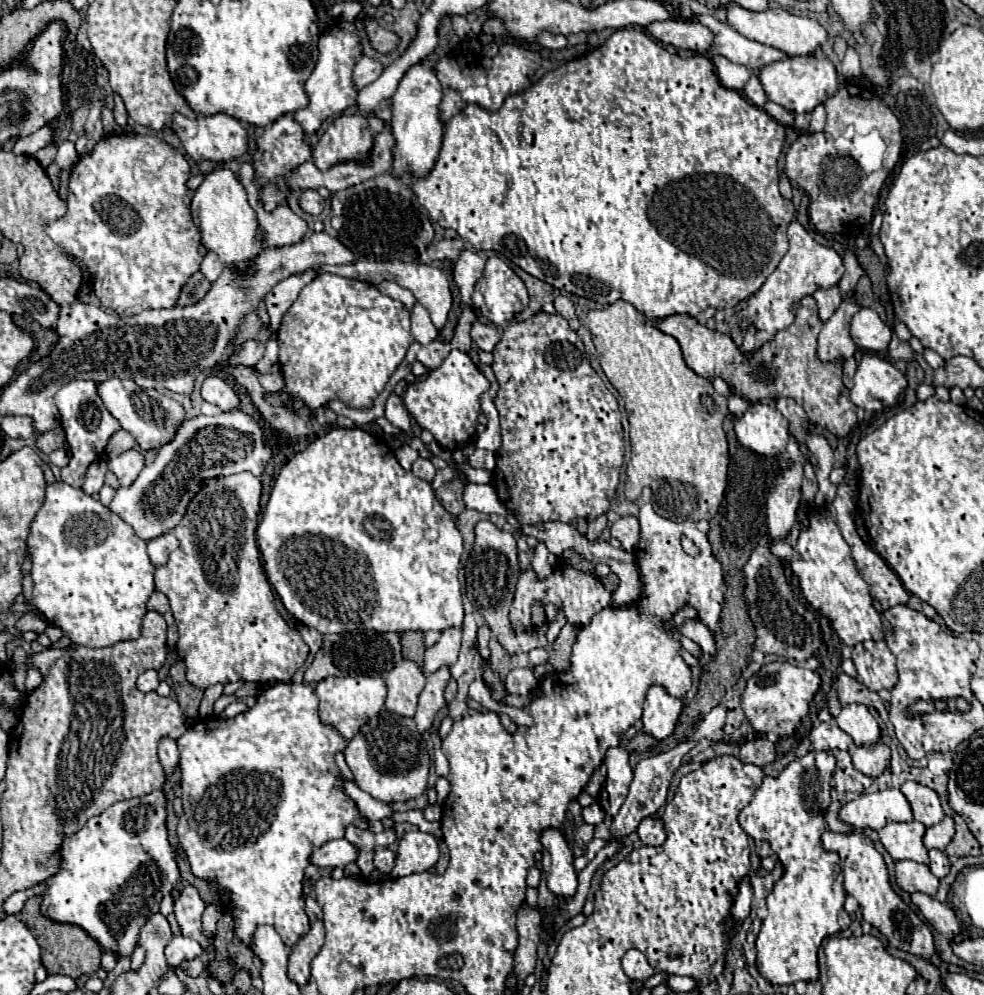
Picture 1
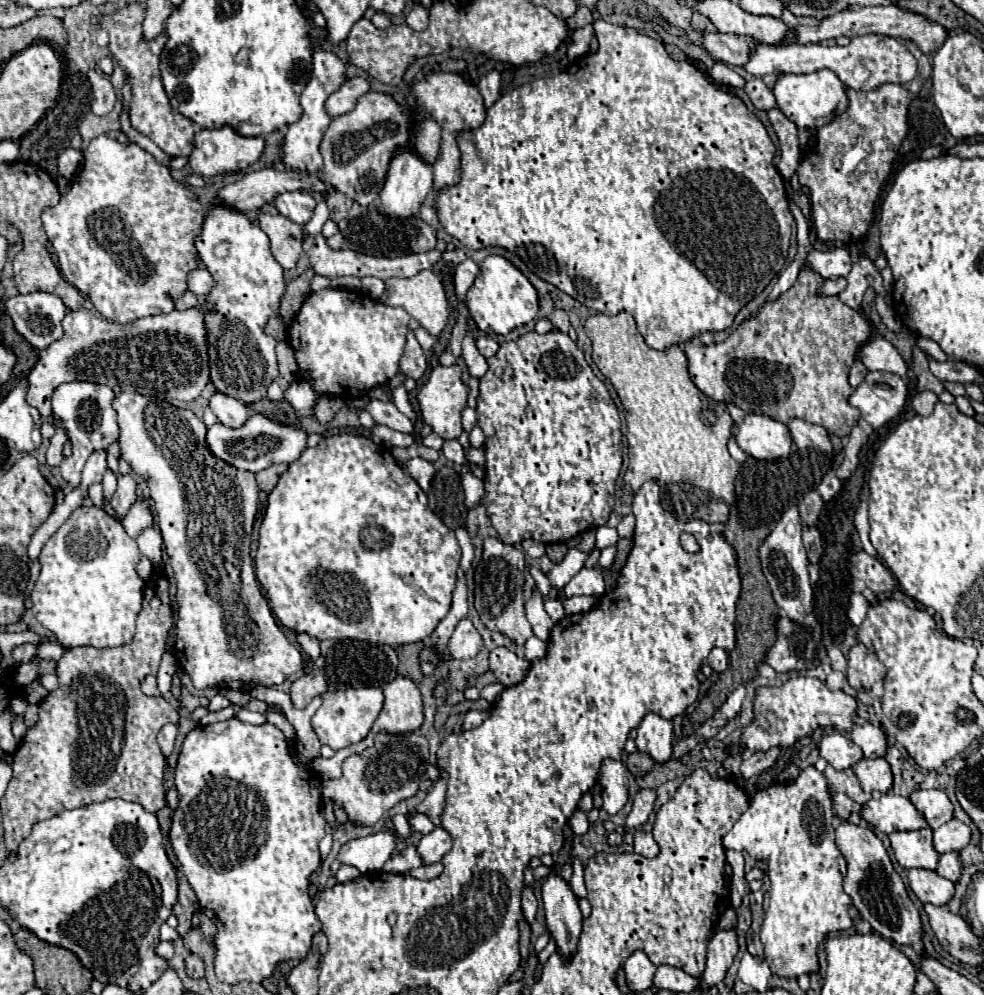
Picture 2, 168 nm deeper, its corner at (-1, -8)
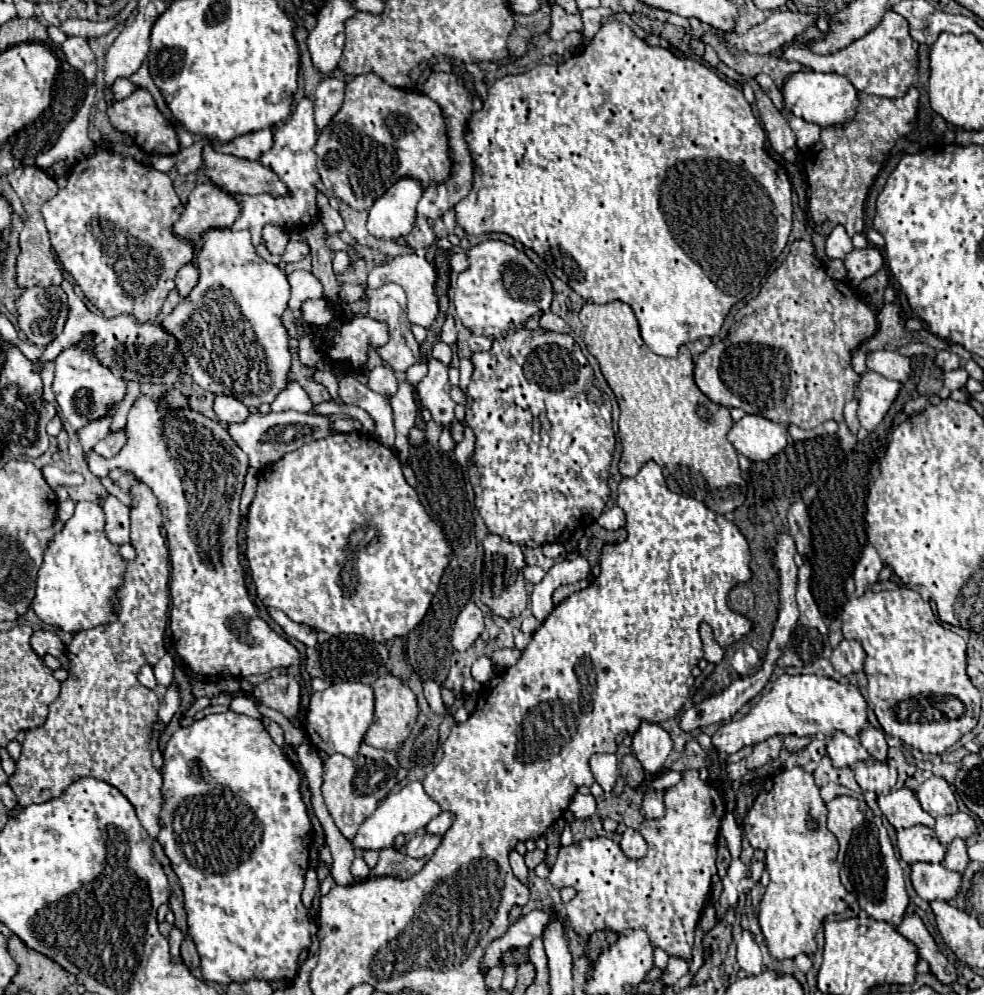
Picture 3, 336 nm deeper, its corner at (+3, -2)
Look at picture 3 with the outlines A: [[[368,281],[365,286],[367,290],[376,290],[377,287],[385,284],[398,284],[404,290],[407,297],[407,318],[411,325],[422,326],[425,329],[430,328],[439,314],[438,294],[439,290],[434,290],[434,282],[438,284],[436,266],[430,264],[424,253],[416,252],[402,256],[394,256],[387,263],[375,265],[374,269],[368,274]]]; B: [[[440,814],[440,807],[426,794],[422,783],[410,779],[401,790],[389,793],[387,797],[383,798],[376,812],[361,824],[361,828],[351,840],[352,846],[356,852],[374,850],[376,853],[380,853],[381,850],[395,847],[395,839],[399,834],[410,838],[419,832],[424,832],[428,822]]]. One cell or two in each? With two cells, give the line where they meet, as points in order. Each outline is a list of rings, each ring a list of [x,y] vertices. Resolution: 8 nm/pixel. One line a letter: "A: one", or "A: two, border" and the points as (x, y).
A: one
B: one

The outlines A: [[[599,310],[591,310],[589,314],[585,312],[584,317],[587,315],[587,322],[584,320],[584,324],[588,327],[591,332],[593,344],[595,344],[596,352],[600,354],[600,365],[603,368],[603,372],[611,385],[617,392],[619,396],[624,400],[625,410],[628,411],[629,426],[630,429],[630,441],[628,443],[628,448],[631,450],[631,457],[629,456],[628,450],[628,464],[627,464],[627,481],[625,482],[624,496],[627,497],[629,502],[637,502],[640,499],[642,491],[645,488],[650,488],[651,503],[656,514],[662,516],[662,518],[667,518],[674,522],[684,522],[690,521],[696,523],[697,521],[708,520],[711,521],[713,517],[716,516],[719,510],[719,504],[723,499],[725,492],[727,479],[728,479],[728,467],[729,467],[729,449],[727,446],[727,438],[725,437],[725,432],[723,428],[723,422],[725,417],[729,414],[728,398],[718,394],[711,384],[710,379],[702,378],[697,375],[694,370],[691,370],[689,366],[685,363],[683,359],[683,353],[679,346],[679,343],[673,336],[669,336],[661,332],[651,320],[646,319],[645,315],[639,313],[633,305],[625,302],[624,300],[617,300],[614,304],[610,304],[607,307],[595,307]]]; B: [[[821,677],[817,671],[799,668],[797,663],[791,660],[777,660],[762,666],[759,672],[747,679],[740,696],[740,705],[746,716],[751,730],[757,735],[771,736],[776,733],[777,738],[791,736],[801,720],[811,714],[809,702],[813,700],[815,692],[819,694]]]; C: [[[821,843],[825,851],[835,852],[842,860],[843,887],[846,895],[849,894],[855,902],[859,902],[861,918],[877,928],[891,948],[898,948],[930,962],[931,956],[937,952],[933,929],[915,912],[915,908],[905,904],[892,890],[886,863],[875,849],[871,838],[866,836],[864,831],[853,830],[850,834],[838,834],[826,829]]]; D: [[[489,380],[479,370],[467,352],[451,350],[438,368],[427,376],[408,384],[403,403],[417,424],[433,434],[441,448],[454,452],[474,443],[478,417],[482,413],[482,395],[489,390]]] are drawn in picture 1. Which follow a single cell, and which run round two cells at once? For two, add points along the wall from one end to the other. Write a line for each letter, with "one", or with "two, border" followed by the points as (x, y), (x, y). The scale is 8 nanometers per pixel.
A: one
B: one
C: one
D: one

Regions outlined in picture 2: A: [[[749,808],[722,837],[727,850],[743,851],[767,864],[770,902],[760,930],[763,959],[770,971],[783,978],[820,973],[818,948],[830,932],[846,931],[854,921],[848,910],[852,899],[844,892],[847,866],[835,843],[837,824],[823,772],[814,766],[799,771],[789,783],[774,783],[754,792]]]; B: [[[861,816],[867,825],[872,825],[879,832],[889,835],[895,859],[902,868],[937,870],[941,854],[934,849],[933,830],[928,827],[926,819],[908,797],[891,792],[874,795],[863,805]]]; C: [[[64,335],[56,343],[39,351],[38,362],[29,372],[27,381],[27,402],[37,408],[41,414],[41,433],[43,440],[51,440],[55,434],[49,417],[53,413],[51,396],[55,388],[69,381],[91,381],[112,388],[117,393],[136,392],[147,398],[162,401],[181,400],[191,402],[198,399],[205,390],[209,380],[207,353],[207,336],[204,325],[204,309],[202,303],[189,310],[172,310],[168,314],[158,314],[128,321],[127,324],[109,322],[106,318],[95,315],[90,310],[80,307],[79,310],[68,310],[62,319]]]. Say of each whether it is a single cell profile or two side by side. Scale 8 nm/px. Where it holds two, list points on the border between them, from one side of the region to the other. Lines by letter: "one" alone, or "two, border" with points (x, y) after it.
A: one
B: two, border (927, 827), (895, 830), (889, 835)
C: one

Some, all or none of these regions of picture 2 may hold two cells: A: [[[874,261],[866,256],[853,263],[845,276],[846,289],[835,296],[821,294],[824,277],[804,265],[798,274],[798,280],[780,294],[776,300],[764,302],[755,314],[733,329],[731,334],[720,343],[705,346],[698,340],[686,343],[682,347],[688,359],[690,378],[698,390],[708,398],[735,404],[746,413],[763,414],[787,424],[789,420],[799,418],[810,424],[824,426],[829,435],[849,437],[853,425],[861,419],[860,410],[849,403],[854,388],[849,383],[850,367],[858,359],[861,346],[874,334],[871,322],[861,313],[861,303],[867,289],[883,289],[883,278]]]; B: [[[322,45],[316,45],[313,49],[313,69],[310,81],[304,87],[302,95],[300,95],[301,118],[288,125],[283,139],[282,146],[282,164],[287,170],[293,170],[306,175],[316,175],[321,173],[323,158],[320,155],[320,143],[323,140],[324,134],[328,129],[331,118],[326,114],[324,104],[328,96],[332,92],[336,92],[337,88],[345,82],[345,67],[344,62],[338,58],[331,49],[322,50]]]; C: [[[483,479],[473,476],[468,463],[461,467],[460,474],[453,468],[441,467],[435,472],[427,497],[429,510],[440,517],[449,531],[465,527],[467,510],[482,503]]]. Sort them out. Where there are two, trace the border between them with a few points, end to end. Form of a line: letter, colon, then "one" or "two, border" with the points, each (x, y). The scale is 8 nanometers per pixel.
A: two, border (838, 295), (843, 303), (859, 310)
B: one
C: two, border (460, 474), (464, 504), (468, 509)

